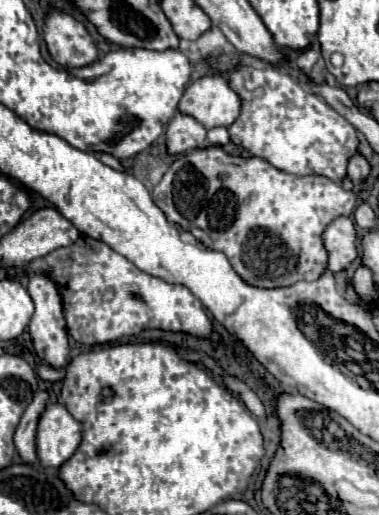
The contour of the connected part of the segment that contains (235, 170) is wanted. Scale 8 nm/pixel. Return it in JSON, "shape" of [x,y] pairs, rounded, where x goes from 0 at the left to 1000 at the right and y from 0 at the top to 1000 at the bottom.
{"shape":[[[580,283],[522,287],[470,303],[438,330],[422,357],[401,369],[406,396],[438,416],[443,431],[496,447],[528,474],[580,485],[644,548],[686,559],[749,559],[792,544],[834,544],[860,524],[860,485],[850,474],[855,443],[892,419],[929,419],[939,381],[855,342],[781,342],[723,326],[712,315],[660,303],[607,303]]]}

